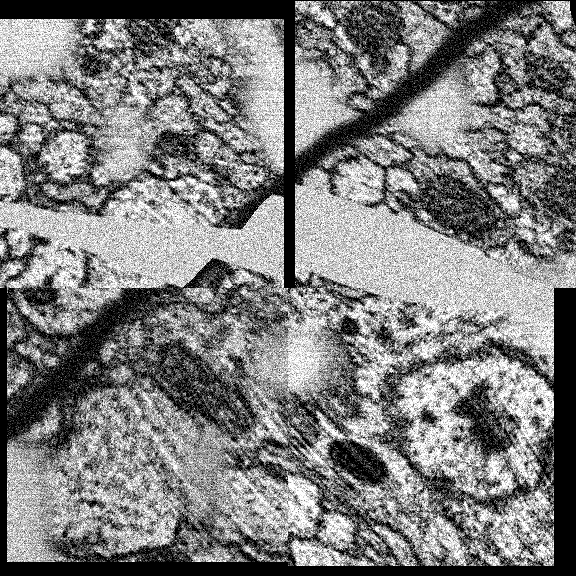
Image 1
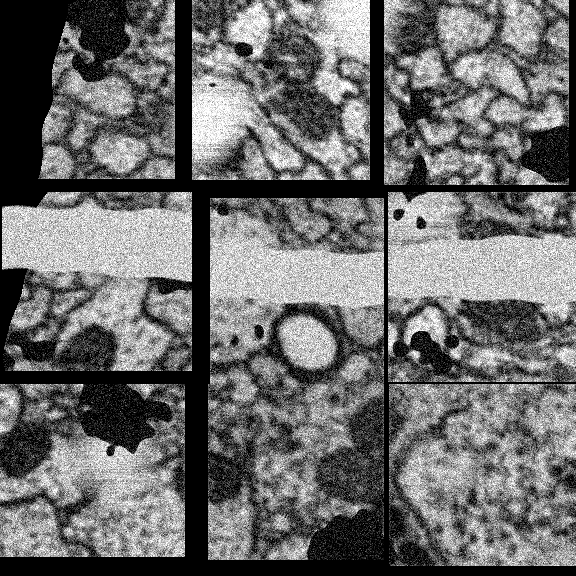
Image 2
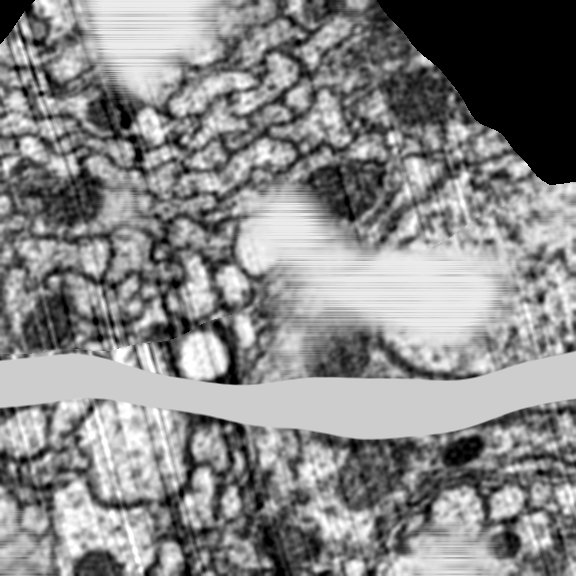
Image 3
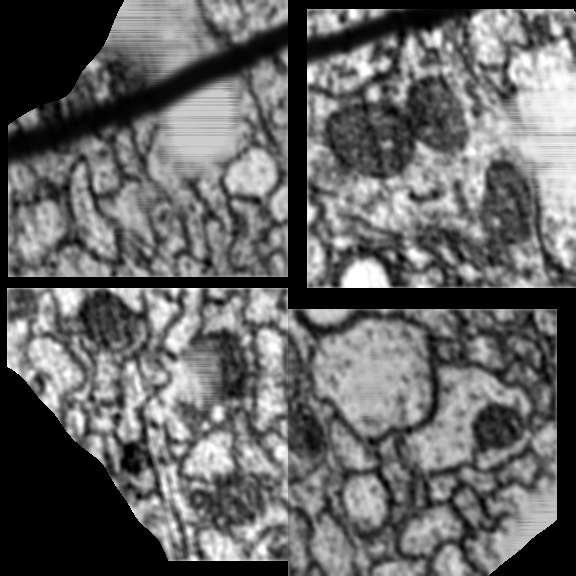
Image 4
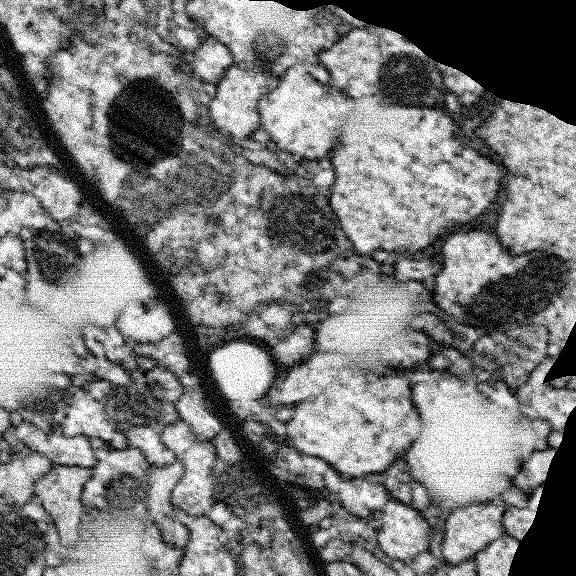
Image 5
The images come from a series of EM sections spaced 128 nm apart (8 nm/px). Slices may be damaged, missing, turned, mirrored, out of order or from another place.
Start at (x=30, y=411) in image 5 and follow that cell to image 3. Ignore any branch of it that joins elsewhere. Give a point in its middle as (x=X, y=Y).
(x=283, y=73)

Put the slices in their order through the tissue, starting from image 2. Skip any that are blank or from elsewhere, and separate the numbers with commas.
2, 3, 4, 1, 5

